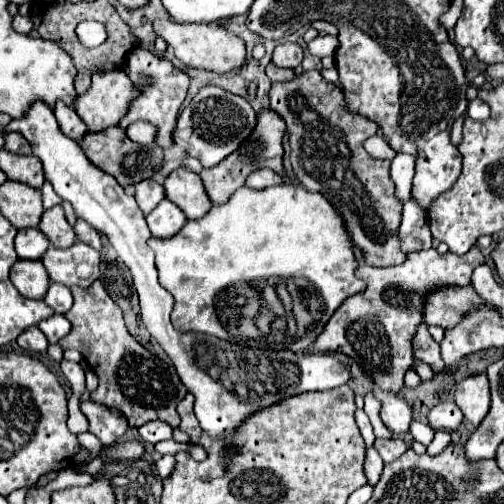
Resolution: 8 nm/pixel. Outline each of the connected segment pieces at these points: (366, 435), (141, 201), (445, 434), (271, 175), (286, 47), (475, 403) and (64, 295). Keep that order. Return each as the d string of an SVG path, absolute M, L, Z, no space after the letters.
M362 408L356 410L356 424L358 424L358 428L360 428L360 434L362 434L364 442L366 442L366 448L370 448L370 446L374 444L374 432L372 432L372 424L370 424L370 420L368 420L368 416L364 414Z
M144 180L144 182L138 182L136 186L136 202L140 206L140 210L146 214L150 214L164 198L166 198L166 192L164 192L164 186L158 184L156 180Z
M436 430L434 440L428 444L428 454L438 454L450 444L450 432L448 430Z
M268 168L264 170L256 170L252 172L248 178L246 178L246 186L248 188L254 188L254 190L264 190L268 186L274 186L274 184L280 184L280 176Z
M282 42L274 48L272 62L280 68L296 68L302 62L302 48L294 42Z
M486 374L464 378L456 388L454 400L464 414L464 420L472 428L478 428L490 410L490 382Z
M52 284L44 296L44 302L56 312L56 314L66 314L72 308L72 294L70 288L62 284Z

